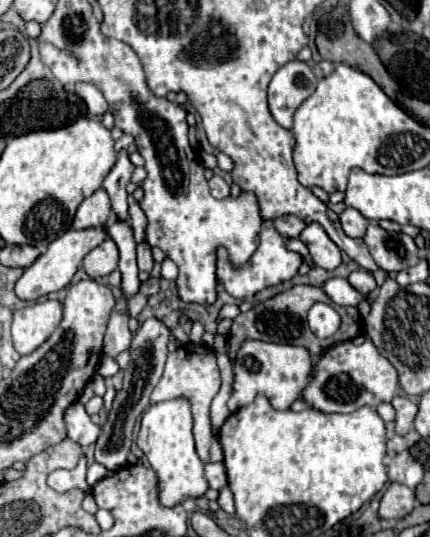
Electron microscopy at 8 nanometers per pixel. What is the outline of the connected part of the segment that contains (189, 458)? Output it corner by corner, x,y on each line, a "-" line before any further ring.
172,399
150,405
142,417
136,443
158,475
158,499
164,507
176,507
190,497
204,497
208,491
208,481
204,477
204,463
198,459
194,449
192,413
186,399

